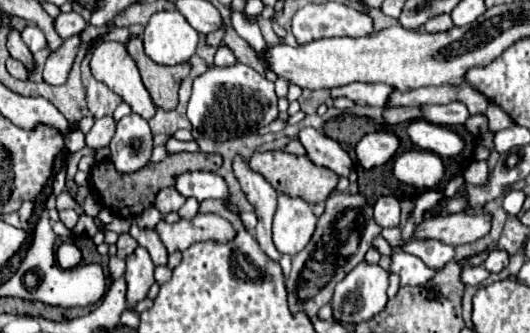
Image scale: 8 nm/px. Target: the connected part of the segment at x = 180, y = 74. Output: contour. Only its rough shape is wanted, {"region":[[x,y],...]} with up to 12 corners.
{"region":[[139,37],[127,43],[143,85],[157,107],[177,107],[191,65],[153,63]]}

